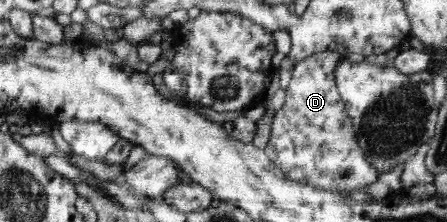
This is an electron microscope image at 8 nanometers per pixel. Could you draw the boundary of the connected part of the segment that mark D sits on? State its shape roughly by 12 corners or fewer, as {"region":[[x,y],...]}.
{"region":[[341,55],[295,64],[267,156],[289,179],[347,193],[379,173],[336,82]]}

